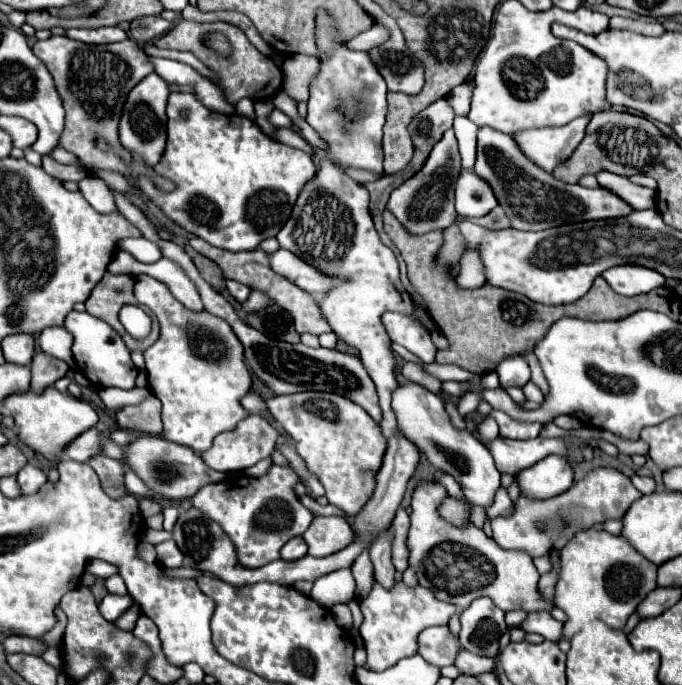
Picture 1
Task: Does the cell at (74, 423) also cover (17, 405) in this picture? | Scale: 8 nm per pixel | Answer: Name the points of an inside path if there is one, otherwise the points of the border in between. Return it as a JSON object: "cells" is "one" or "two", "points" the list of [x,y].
{"cells":"one","points":[[50,419]]}

